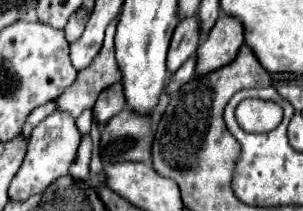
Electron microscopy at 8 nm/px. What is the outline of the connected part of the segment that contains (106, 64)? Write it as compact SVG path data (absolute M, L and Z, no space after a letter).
M118 17L108 25L104 45L100 53L96 55L96 59L82 71L78 71L76 83L72 83L72 87L68 87L68 91L64 91L56 99L60 111L68 111L74 117L78 117L82 109L94 107L100 91L120 81L120 69L116 67L116 57L114 57L116 23L118 23Z

